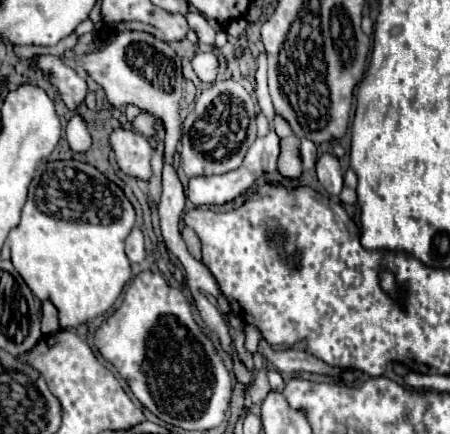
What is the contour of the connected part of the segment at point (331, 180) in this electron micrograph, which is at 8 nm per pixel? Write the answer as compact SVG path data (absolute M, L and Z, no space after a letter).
M322 154L316 162L318 180L328 194L340 194L342 190L342 168L334 154Z

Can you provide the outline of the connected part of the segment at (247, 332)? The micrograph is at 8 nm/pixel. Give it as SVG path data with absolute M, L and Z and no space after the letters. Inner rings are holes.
M252 324L244 326L244 346L246 346L246 350L248 350L250 354L256 354L256 352L258 352L260 340L262 340L262 336L260 336L258 328L254 328Z

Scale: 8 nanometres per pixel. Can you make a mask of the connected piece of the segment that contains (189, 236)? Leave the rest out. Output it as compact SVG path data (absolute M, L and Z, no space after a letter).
M184 228L184 230L182 230L182 238L184 238L186 246L188 246L188 252L190 252L196 260L200 260L200 240L198 240L196 232L194 232L192 228Z

